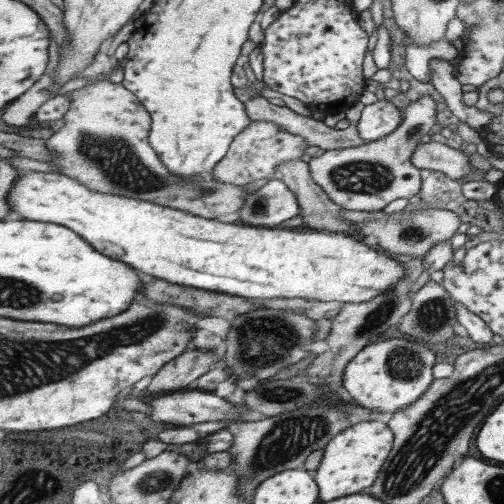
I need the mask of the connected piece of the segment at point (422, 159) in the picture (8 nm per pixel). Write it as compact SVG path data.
M436 141L417 144L409 161L419 170L437 171L453 180L475 174L475 168L471 168L465 153Z

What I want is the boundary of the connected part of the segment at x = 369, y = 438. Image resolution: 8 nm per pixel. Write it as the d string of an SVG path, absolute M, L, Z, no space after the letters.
M371 420L371 422L359 422L337 433L327 445L327 448L323 450L323 458L320 459L319 465L313 474L320 488L322 503L369 490L373 481L377 478L380 467L384 464L385 458L389 455L391 448L392 433L389 431L387 424L380 421Z

